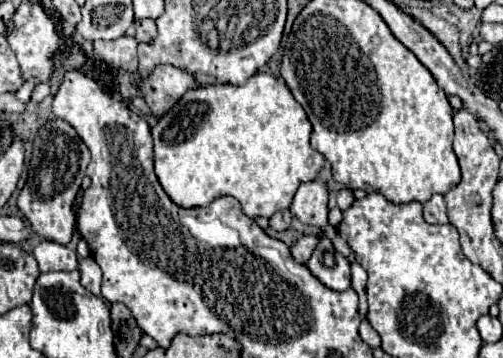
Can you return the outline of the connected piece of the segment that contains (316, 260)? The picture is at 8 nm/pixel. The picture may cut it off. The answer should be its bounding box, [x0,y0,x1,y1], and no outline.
[307,235,351,291]

